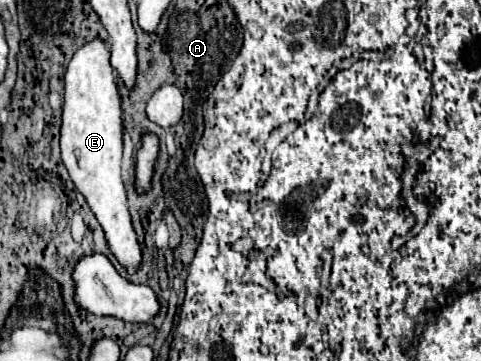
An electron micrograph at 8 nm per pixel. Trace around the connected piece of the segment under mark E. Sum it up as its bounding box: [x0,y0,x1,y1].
[61,39,143,275]

